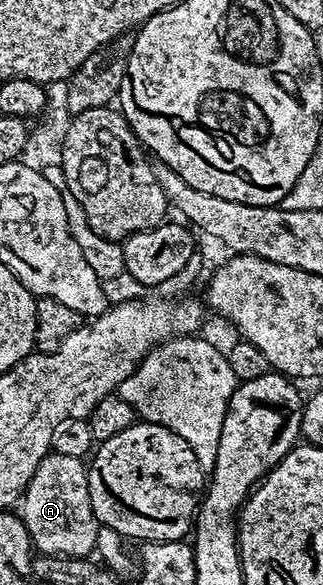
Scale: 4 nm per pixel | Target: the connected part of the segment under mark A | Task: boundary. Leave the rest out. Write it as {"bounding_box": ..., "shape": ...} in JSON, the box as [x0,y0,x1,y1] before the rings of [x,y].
{"bounding_box":[18,451,100,560],"shape":[[[49,451],[42,462],[38,462],[38,470],[34,470],[30,478],[18,504],[18,515],[32,535],[32,547],[37,553],[82,560],[96,552],[100,524],[90,506],[88,470],[81,458]]]}

